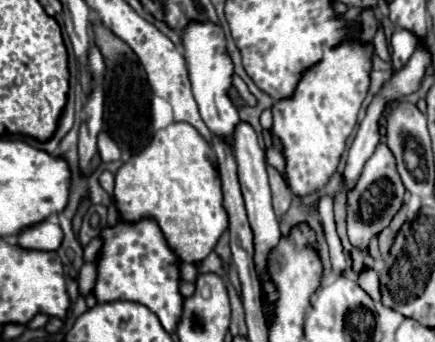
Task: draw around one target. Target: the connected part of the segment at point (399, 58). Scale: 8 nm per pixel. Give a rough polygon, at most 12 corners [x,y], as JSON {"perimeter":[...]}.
{"perimeter":[[396,27],[392,43],[392,65],[400,69],[418,45],[412,31]]}

